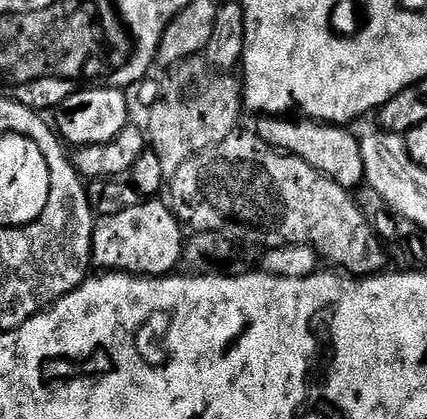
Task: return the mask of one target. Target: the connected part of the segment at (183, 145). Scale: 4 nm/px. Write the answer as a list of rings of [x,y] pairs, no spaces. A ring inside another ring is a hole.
[[[203,56],[191,57],[180,65],[171,66],[167,73],[168,78],[160,81],[161,94],[158,95],[158,101],[146,113],[146,141],[151,152],[156,153],[158,160],[162,162],[165,178],[171,179],[178,171],[178,167],[186,163],[186,159],[205,153],[207,149],[213,149],[215,145],[222,143],[222,139],[226,139],[226,135],[237,132],[239,125],[236,124],[240,121],[240,113],[245,112],[245,107],[241,82],[237,78],[235,81],[231,72],[209,65]]]

